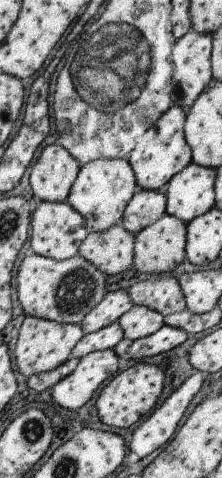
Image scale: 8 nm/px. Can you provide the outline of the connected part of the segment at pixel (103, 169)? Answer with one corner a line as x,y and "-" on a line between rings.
97,159
81,166
66,202
85,220
88,233
102,233
121,223
124,210
139,189
125,159

